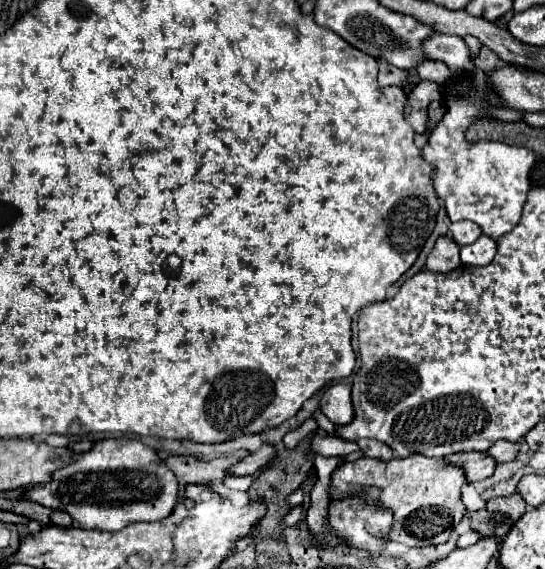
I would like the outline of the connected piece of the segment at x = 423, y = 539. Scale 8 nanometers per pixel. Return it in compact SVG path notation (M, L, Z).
M413 453L405 459L393 459L391 463L371 461L361 457L353 463L341 463L331 473L329 499L359 497L369 487L379 487L379 505L393 511L393 523L389 529L389 541L403 543L407 547L439 545L445 543L455 529L455 525L465 515L465 505L461 503L461 487L465 485L463 471L455 465L447 465L445 459L429 459Z

